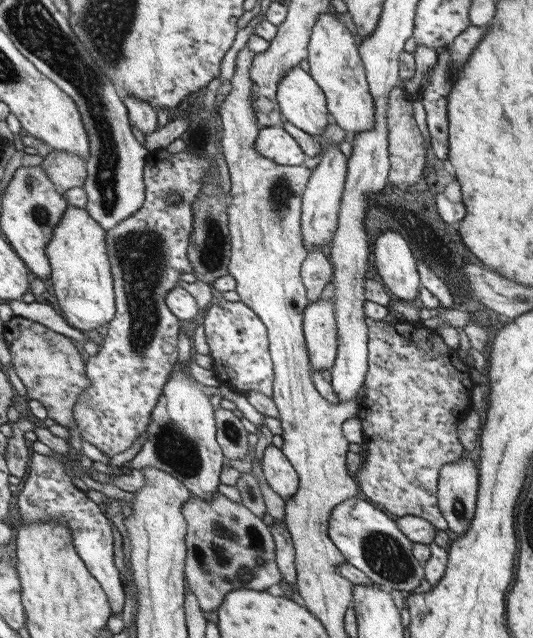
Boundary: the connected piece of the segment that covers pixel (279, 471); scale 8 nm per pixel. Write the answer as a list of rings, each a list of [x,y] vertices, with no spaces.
[[[270,444],[261,461],[270,489],[284,501],[292,499],[299,491],[299,474],[284,451]]]

